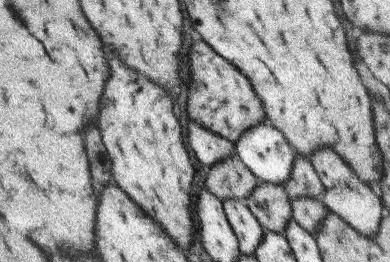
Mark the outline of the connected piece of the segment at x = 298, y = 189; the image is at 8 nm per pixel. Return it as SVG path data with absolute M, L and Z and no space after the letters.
M297 152L290 178L284 187L290 199L299 196L319 196L325 192L324 185L310 159Z

